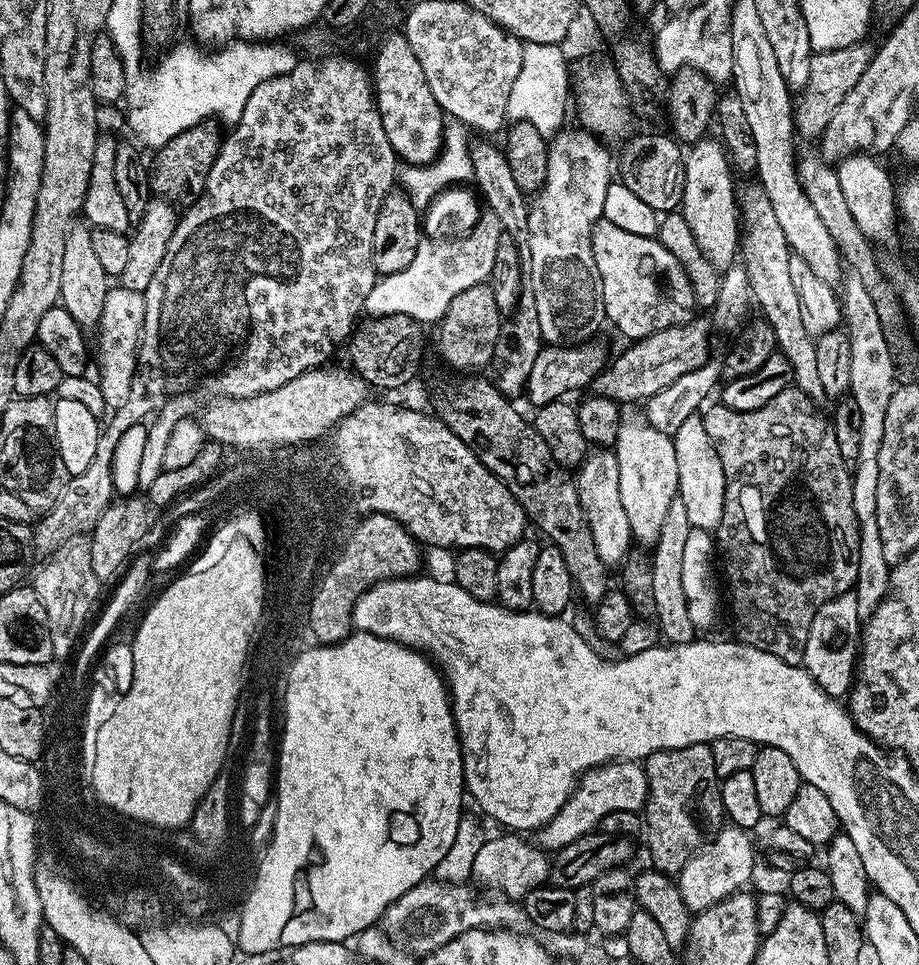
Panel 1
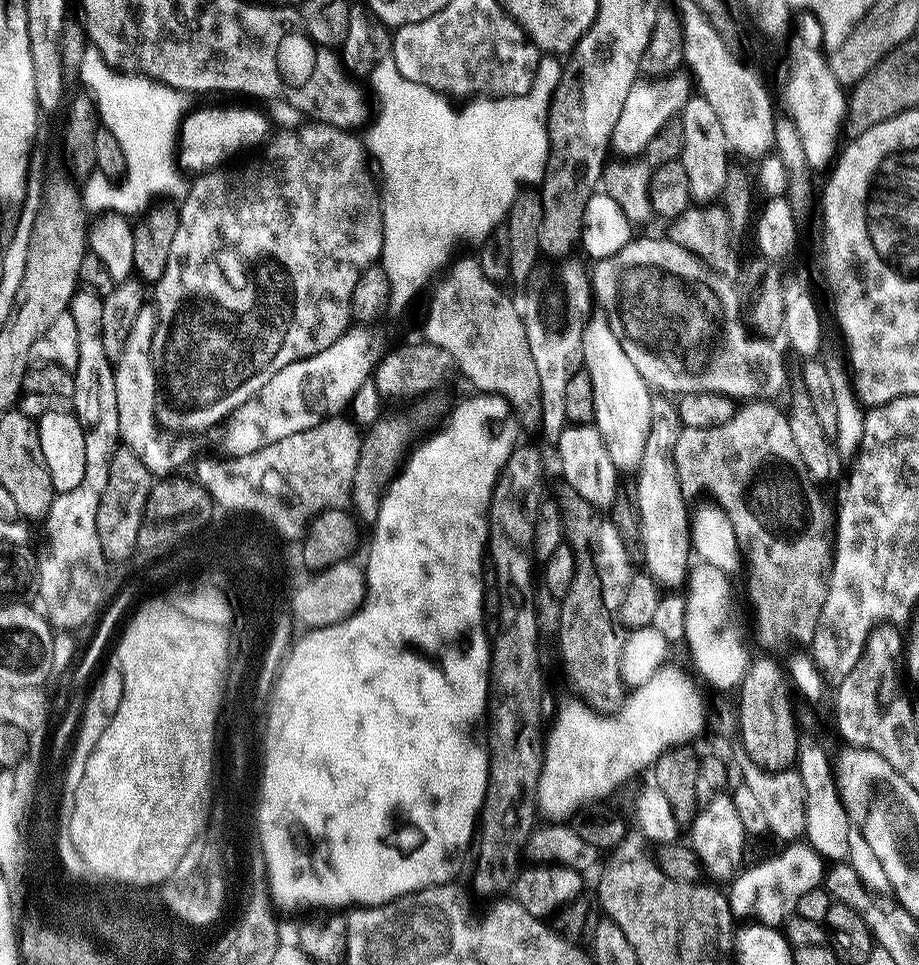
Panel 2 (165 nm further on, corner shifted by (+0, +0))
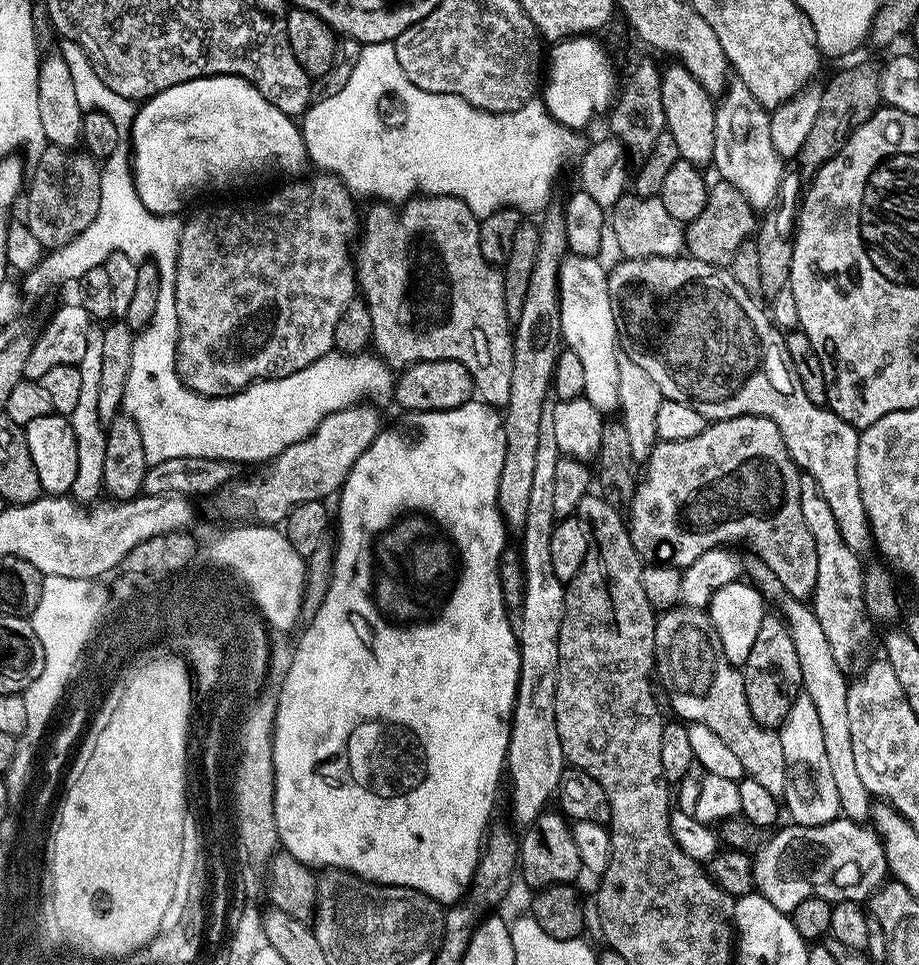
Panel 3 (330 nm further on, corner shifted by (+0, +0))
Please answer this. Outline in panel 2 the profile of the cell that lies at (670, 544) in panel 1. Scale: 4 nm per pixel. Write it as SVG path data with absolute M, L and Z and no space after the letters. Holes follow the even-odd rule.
M660 398L652 406L652 433L648 439L648 455L639 469L640 481L636 484L634 507L639 515L646 556L643 567L655 584L664 590L680 590L685 587L690 571L688 555L693 555L690 506L684 501L685 485L676 469L674 449L680 436L680 414L671 399Z

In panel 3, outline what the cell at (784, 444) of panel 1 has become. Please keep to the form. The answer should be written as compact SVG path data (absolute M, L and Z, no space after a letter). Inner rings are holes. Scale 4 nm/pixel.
M739 416L729 420L717 420L709 423L708 427L702 430L702 434L698 434L698 438L685 438L682 442L659 441L653 446L652 453L643 465L636 489L630 496L632 517L629 515L626 523L630 538L634 542L634 550L640 555L641 561L648 564L671 564L683 570L700 557L700 548L696 548L700 540L708 540L708 544L713 544L715 548L731 545L731 540L749 540L753 550L757 552L758 560L777 575L778 581L782 582L789 595L798 601L807 601L818 582L818 550L814 546L814 534L810 534L810 526L806 526L806 518L802 516L801 479L802 473L792 461L792 455L788 452L778 426L774 426L774 422L770 422L770 418L765 416Z

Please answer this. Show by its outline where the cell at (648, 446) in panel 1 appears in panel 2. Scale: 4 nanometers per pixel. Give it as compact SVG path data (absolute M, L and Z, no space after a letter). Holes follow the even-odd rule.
M603 314L593 315L588 322L583 367L590 374L590 382L594 382L594 427L602 434L602 442L606 442L606 450L610 450L616 469L621 473L635 473L648 455L654 396L651 396L653 393L642 374L638 374L634 362L630 362L623 342L608 327L608 318Z

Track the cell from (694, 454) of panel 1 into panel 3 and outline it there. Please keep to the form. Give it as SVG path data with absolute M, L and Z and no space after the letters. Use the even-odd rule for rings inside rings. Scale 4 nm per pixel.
M759 560L753 561L748 568L748 574L753 583L758 585L765 599L777 602L776 605L784 616L794 648L798 650L799 665L802 669L803 691L817 707L818 718L821 719L822 734L825 735L826 754L829 757L830 770L833 771L834 782L837 783L840 811L845 819L859 824L867 823L871 819L873 801L866 786L855 768L854 750L850 742L848 717L848 678L834 659L834 652L830 649L830 642L823 633L822 624L813 614L811 607L805 601L798 601L782 586L777 575Z

